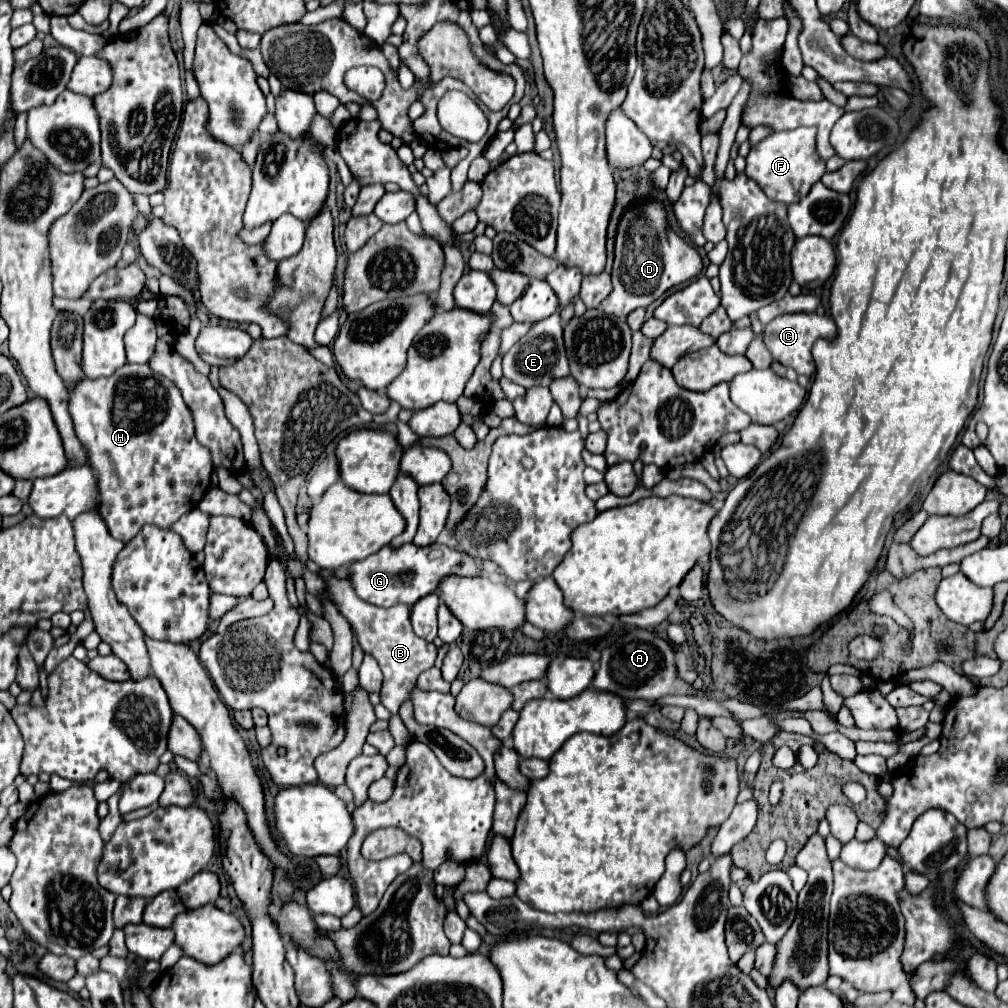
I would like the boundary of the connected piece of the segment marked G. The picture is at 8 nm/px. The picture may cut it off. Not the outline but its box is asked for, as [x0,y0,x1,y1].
[348,544,480,606]

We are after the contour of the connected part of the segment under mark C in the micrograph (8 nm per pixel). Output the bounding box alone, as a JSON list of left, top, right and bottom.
[764,312,836,376]

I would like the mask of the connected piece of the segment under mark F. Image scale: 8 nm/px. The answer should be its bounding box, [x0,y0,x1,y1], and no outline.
[746,128,826,202]

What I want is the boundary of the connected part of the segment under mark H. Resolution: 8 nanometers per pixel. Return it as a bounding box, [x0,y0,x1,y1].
[70,364,212,544]

